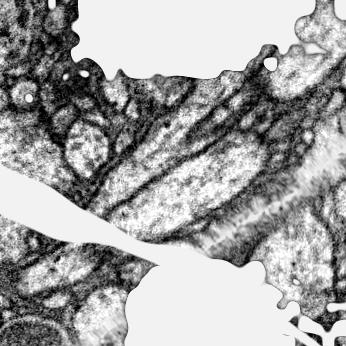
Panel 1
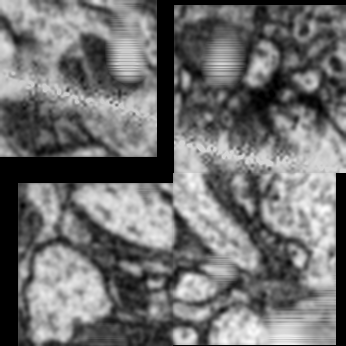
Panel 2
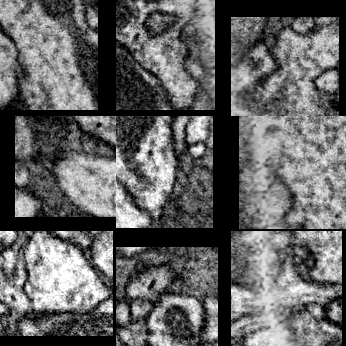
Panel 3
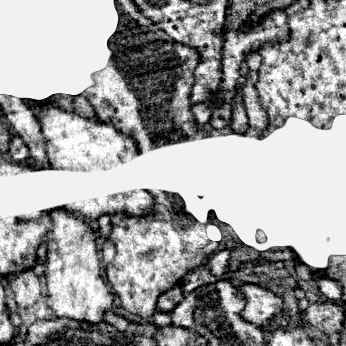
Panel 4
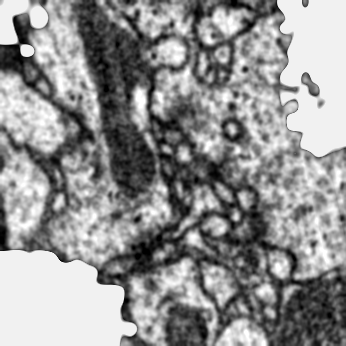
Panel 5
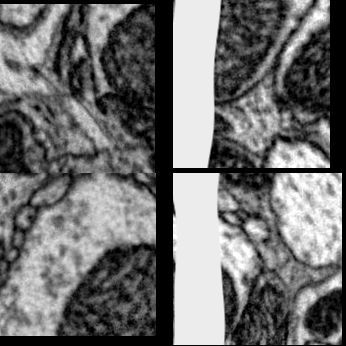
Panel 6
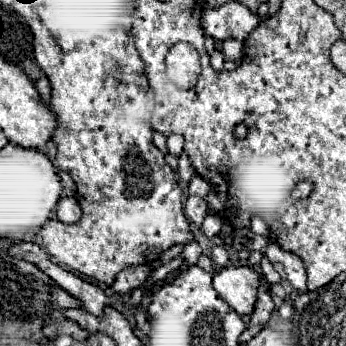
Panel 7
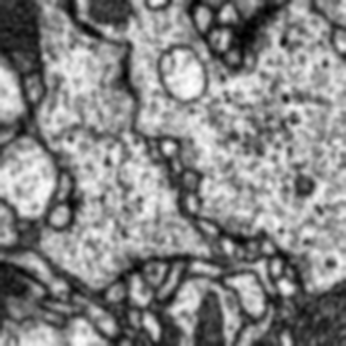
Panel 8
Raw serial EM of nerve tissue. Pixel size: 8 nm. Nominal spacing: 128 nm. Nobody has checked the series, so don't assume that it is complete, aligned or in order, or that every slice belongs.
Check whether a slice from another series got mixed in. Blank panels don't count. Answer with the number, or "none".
6

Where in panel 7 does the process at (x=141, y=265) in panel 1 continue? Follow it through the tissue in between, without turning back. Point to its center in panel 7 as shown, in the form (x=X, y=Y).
(x=239, y=286)

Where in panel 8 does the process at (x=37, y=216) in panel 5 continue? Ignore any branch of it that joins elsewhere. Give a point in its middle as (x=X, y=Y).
(x=25, y=179)

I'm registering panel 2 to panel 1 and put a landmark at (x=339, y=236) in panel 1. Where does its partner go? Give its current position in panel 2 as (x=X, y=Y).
(x=24, y=280)

